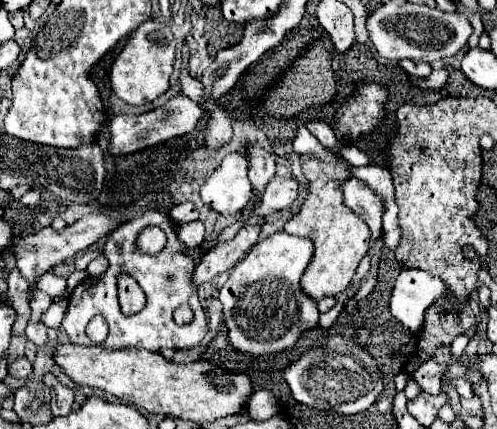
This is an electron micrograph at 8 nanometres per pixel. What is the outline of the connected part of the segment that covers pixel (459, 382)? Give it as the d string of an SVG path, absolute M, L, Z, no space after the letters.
M454 378L454 380L450 380L450 382L444 380L444 384L446 384L446 386L454 386L463 398L470 399L474 396L471 385L468 384L464 378Z

